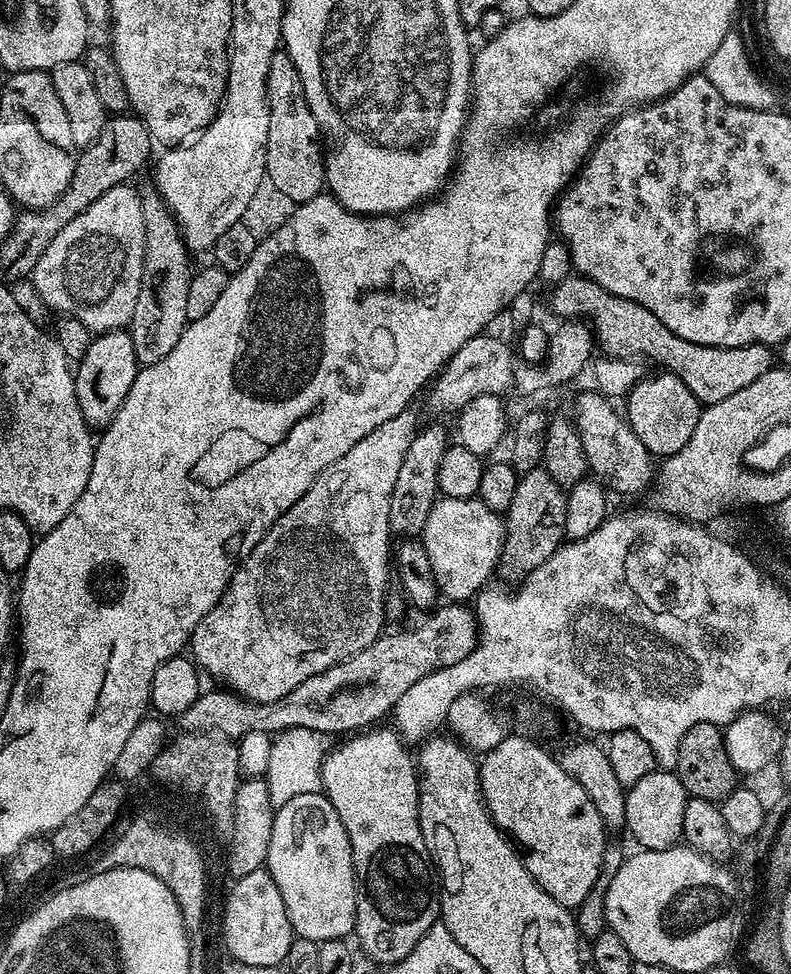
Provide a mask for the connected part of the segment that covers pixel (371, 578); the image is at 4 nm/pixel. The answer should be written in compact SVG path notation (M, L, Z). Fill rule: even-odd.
M409 410L398 414L390 422L382 422L382 426L378 426L378 430L370 430L370 434L362 438L362 442L350 446L350 451L342 454L338 462L330 462L330 466L326 466L326 470L322 470L322 474L314 478L314 486L310 486L310 490L306 490L306 494L302 494L302 498L298 498L298 502L294 502L294 506L290 506L290 510L286 510L286 514L282 514L278 522L270 526L270 530L258 542L258 546L254 546L252 553L240 561L240 567L232 575L227 590L214 606L214 610L210 610L210 614L206 614L202 622L198 622L190 641L191 659L195 660L207 675L209 672L210 675L225 680L233 693L252 700L255 704L274 702L290 694L294 686L302 686L306 678L314 678L314 674L322 674L330 670L330 666L340 664L354 654L366 650L366 646L373 644L382 635L385 631L384 620L386 621L386 593L389 591L387 588L388 568L390 572L390 544L388 548L390 498L394 494L394 482L398 482L398 470L402 470L402 460L406 458L406 452L410 450L410 444L418 431L414 412Z

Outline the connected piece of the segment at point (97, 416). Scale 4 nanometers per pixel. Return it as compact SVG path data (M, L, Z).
M131 331L101 332L93 339L90 350L86 350L74 368L78 410L82 410L82 418L89 428L103 430L108 427L122 402L126 402L126 394L130 394L130 386L134 386L137 371L138 361Z

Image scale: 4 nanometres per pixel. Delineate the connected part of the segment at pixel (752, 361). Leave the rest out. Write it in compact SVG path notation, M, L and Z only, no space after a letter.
M569 274L562 283L555 285L553 292L556 293L552 300L556 303L556 312L560 318L587 318L595 343L599 351L600 348L604 351L601 353L605 357L649 356L654 363L661 364L661 369L680 378L690 388L694 398L700 400L701 405L717 404L722 402L722 398L730 398L730 394L738 394L738 390L750 386L750 382L758 382L758 378L762 378L762 374L774 366L774 352L769 345L747 344L737 348L719 348L686 342L686 338L678 338L678 334L662 326L662 322L658 322L650 310L610 294L587 276Z

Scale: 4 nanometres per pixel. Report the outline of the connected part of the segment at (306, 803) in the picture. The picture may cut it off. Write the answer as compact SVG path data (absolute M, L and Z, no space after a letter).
M323 791L298 794L290 802L279 805L274 812L274 826L270 832L270 846L266 870L282 894L290 926L296 936L322 940L342 940L353 935L356 926L356 867L352 861L350 838L338 810L329 802Z

